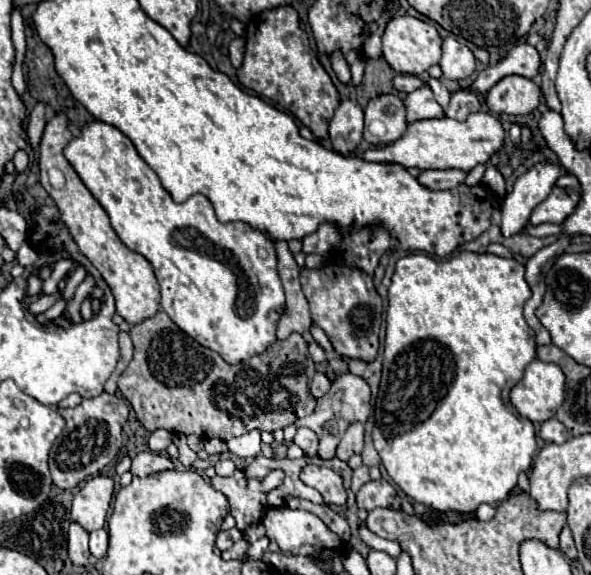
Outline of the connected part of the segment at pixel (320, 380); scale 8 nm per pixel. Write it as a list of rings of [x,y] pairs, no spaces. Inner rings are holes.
[[[317,373],[317,375],[313,377],[313,381],[311,381],[311,395],[313,395],[315,399],[319,399],[319,397],[327,395],[329,387],[331,387],[331,381],[327,379],[327,375],[325,375],[325,373]]]

